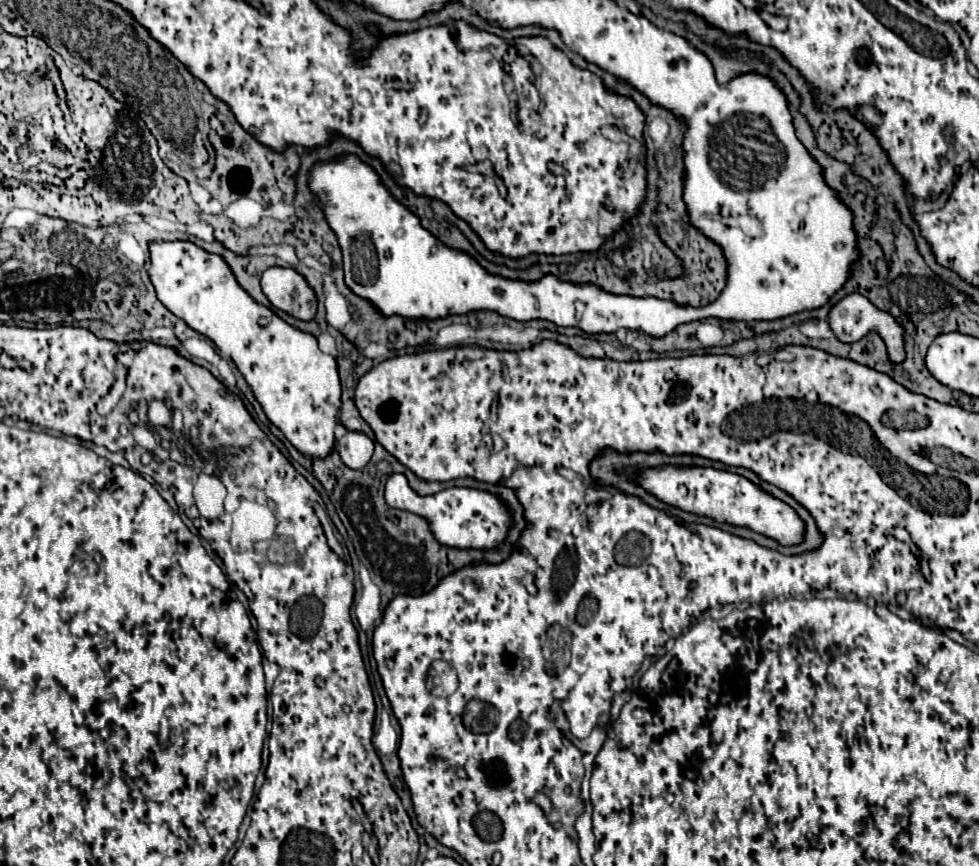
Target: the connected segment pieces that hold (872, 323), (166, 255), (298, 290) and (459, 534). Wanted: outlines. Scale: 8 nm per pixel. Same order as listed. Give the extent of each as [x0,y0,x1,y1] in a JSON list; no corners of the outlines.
[[829,294,905,364],[149,240,341,456],[261,268,317,320],[385,474,511,548]]

